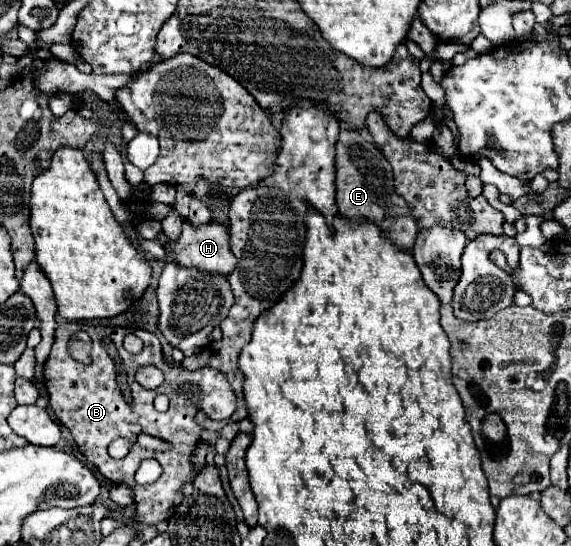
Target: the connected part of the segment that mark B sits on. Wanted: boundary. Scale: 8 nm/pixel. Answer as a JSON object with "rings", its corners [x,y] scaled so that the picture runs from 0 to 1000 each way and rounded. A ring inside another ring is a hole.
{"rings":[[[110,592],[96,606],[96,628],[93,628],[89,650],[79,665],[79,709],[86,720],[86,742],[96,756],[96,764],[124,789],[131,811],[138,815],[138,822],[152,837],[152,844],[163,848],[184,877],[198,881],[201,888],[219,888],[233,899],[236,929],[240,929],[240,943],[236,943],[240,962],[268,965],[282,954],[292,954],[306,940],[306,932],[324,914],[320,892],[338,885],[345,874],[335,837],[352,804],[354,786],[342,771],[345,745],[310,720],[310,705],[331,698],[331,701],[345,701],[352,709],[352,742],[349,745],[359,753],[363,767],[370,767],[370,771],[391,771],[408,760],[408,753],[412,753],[408,712],[405,712],[398,690],[391,690],[391,683],[384,683],[370,672],[356,672],[345,679],[327,679],[320,672],[296,672],[296,665],[289,665],[289,658],[285,658],[282,628],[271,610],[261,610],[254,603],[233,603],[233,599],[184,599],[184,595],[163,599],[156,592],[145,592],[145,603],[166,625],[166,647],[159,650],[163,661],[156,668],[135,665],[117,643],[117,621],[124,617],[128,606],[135,606],[135,595],[124,592],[124,599],[121,599],[121,592]],[[222,610],[236,610],[250,625],[247,647],[233,650],[233,647],[219,643],[215,617]],[[254,668],[271,668],[289,683],[289,709],[275,709],[271,716],[261,716],[236,698],[240,676],[254,672]],[[282,720],[289,720],[299,731],[299,745],[292,756],[278,756],[268,745],[268,731]],[[240,793],[261,793],[268,800],[299,808],[303,822],[285,826],[285,830],[257,826],[240,815]],[[208,800],[215,800],[229,811],[229,826],[215,841],[198,841],[198,837],[191,837],[187,819],[194,808],[201,808]],[[261,837],[275,841],[285,852],[285,866],[268,888],[240,888],[236,863],[240,863],[243,848]]]}

